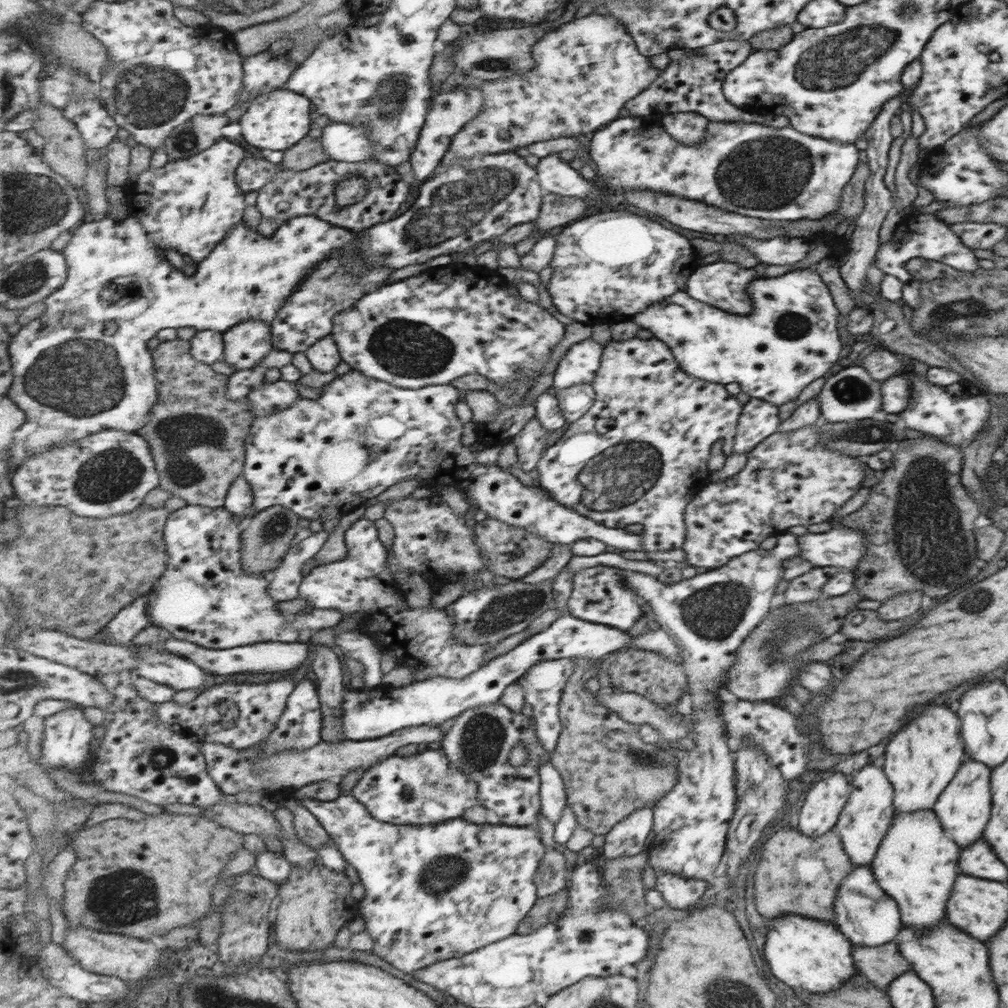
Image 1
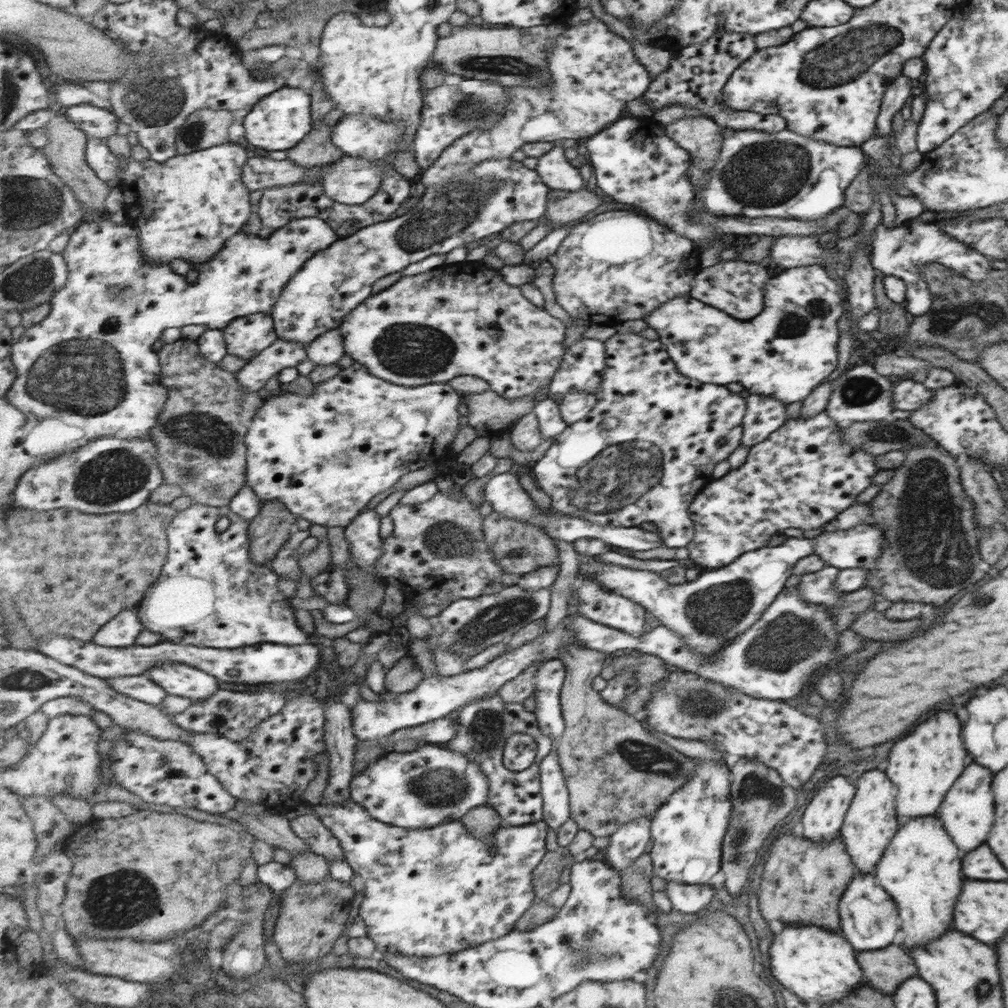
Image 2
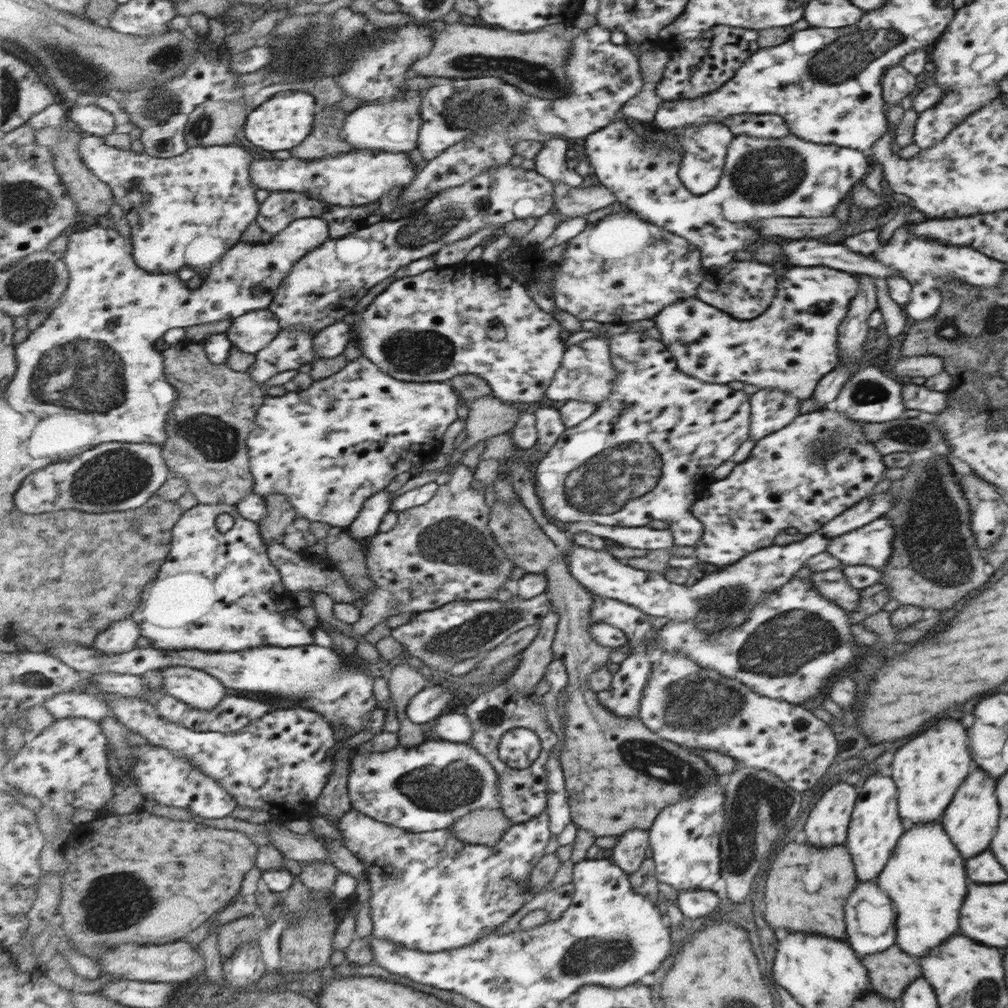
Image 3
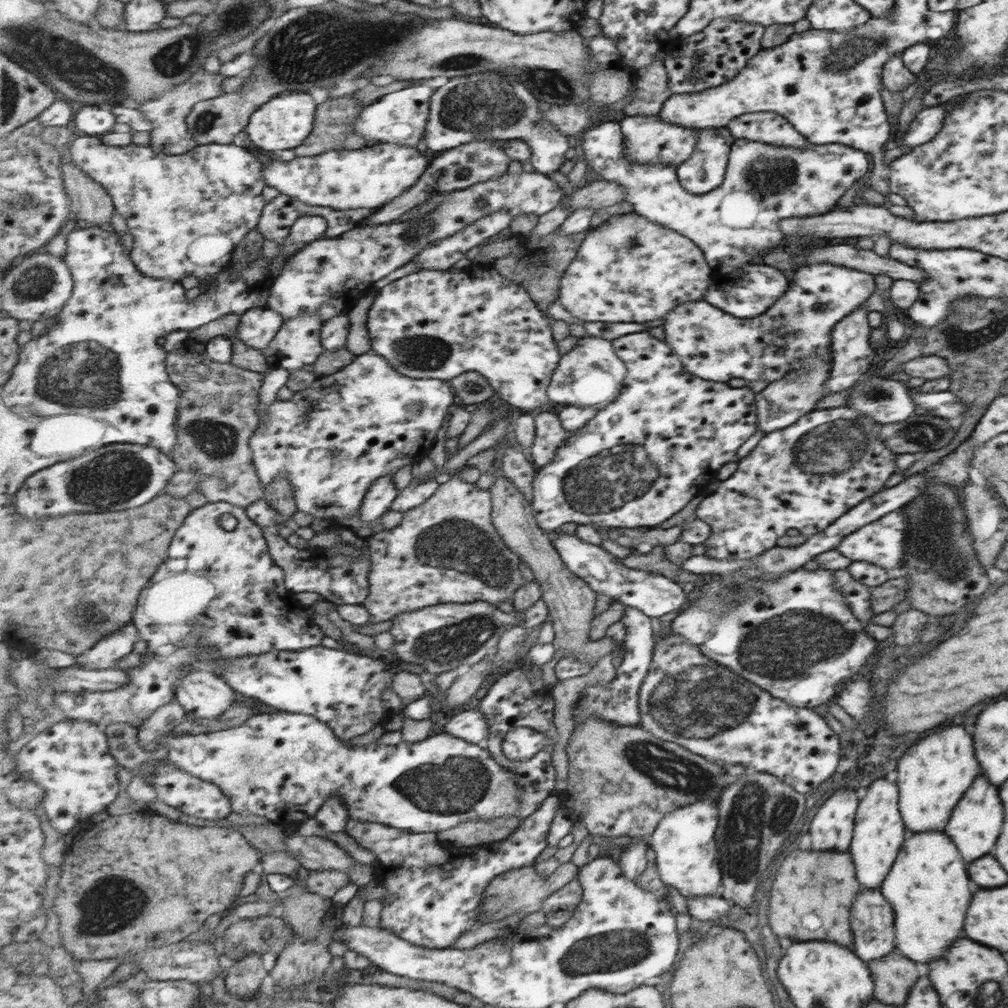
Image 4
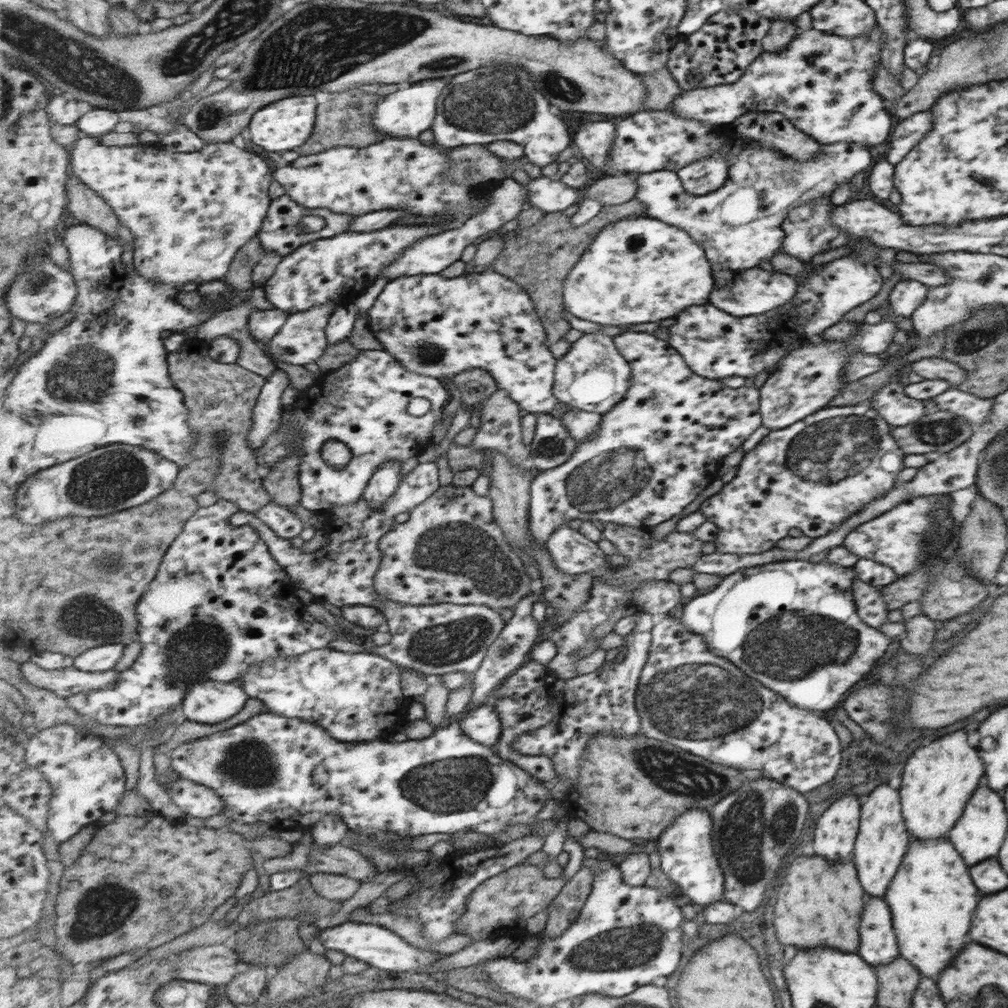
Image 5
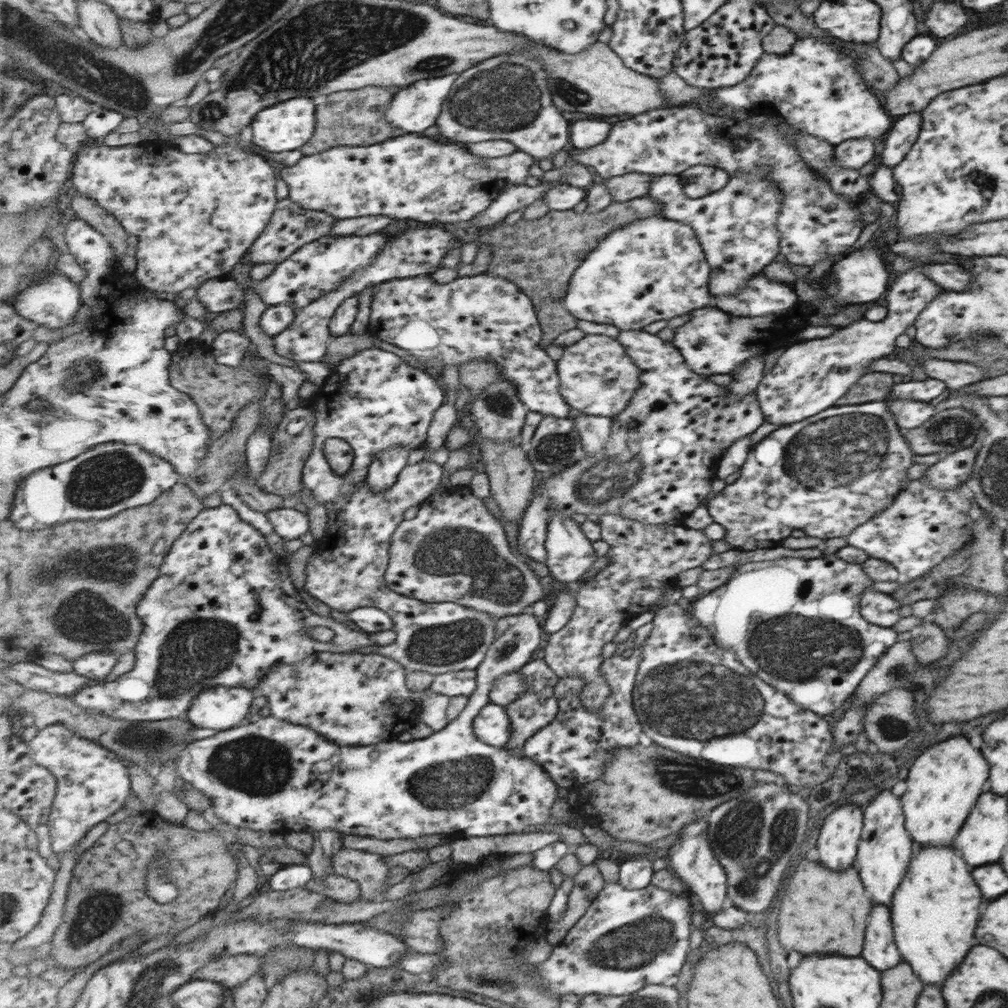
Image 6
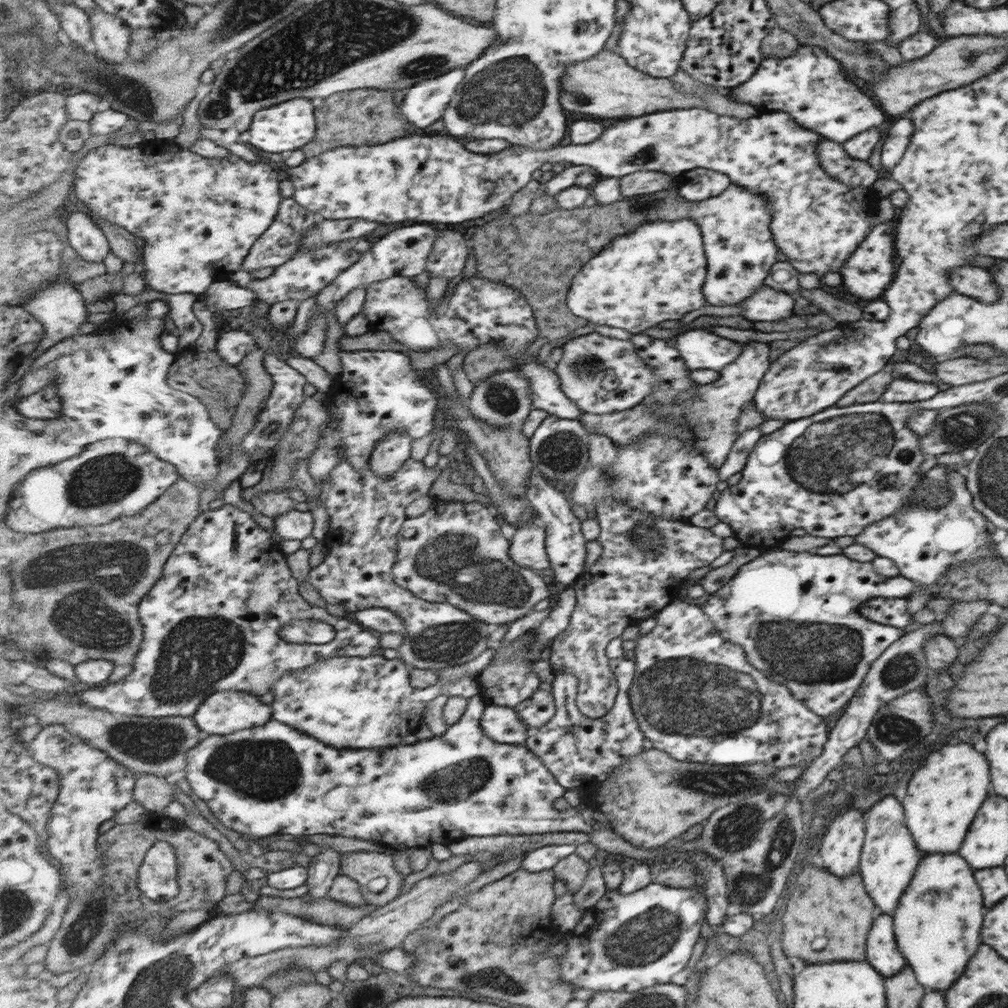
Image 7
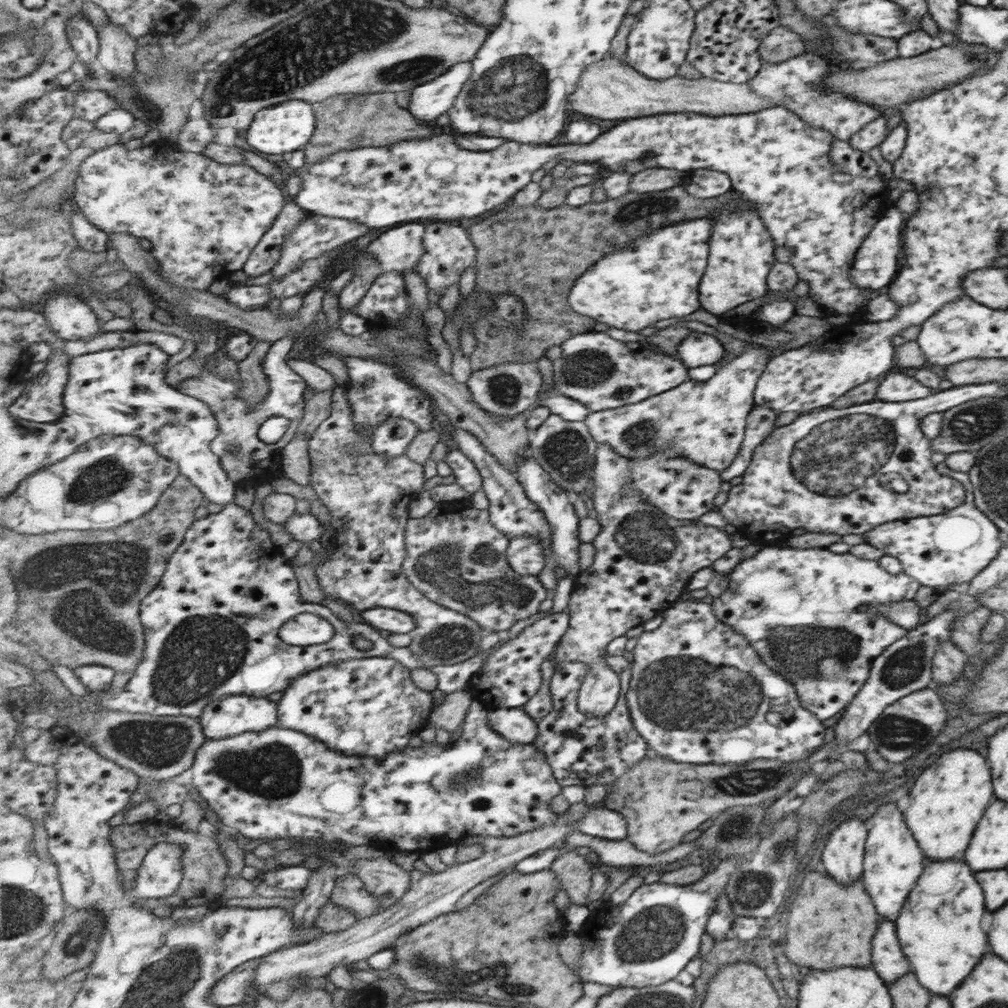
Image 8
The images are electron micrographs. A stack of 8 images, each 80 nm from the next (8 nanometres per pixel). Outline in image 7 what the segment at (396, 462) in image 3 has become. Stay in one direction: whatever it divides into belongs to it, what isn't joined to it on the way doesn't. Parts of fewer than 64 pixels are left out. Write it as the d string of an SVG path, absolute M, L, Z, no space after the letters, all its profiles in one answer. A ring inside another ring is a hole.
M362 350L357 352L340 351L343 363L343 372L334 379L334 385L326 395L328 408L337 407L338 415L334 418L338 431L326 436L324 445L321 445L309 457L310 475L319 482L328 482L332 476L332 470L341 460L351 463L357 470L365 468L371 461L376 446L392 430L406 432L413 440L419 440L429 436L433 430L435 411L441 409L439 392L431 388L430 382L423 376L423 372L414 370L411 365L411 358L399 351L391 350Z

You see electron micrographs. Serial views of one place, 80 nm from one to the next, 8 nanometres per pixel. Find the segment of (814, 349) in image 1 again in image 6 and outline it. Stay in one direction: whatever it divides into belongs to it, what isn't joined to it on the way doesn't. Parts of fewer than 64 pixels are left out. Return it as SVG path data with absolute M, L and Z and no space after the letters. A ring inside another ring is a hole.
M868 241L860 249L851 251L851 253L846 256L846 258L841 258L841 260L839 262L833 263L831 265L829 272L827 272L827 274L824 274L822 276L822 278L819 278L819 280L816 281L816 283L814 285L816 286L817 290L821 290L821 295L823 295L823 296L821 296L821 300L817 300L817 302L805 302L805 301L800 301L798 299L787 310L781 312L781 314L772 315L771 318L769 316L767 316L767 317L755 316L753 318L741 318L741 317L730 318L730 315L728 315L727 313L724 313L723 311L720 311L717 307L709 307L709 306L692 310L691 312L689 312L689 320L687 320L687 322L685 322L685 324L681 324L681 326L679 326L679 328L674 329L675 335L673 336L673 340L671 343L674 347L676 347L676 349L678 351L680 351L680 354L684 357L684 361L687 363L687 365L693 371L696 371L696 373L698 375L700 375L700 374L705 374L705 375L708 375L708 374L727 374L727 375L729 375L729 374L732 374L732 372L735 369L739 369L740 366L743 365L744 362L747 361L748 358L751 358L753 355L757 356L758 354L762 354L762 352L765 353L765 355L766 355L766 353L769 353L772 350L777 350L777 348L785 348L788 344L793 344L795 341L789 342L789 339L791 338L791 336L797 334L797 332L799 332L807 327L811 327L811 326L825 327L826 326L825 319L829 318L833 314L836 314L836 312L838 310L841 310L841 307L843 305L853 304L853 302L855 302L855 304L860 306L864 303L868 303L868 302L875 301L876 299L878 299L879 296L881 296L881 294L883 294L883 292L885 292L885 286L887 286L887 280L889 280L889 274L887 274L887 264L885 264L885 259L887 257L887 254L886 254L887 251L889 251L889 250L886 249L883 245L879 245L875 241L871 241L871 242ZM827 277L835 278L835 282L833 282L833 284L829 284L829 282L827 282Z

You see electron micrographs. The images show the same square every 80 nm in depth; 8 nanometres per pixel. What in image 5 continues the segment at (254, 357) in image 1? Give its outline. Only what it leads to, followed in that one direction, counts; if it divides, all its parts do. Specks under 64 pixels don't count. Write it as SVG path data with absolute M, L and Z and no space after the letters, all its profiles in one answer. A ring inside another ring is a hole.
M279 308L253 310L249 318L249 329L257 343L270 343L284 329L290 314Z

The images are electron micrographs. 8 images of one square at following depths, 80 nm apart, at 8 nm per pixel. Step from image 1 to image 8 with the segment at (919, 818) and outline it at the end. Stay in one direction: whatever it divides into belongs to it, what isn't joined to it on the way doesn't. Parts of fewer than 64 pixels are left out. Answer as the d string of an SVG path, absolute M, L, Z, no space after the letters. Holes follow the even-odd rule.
M929 862L929 870L925 870L925 878L917 882L917 892L909 893L909 906L905 906L905 914L897 918L895 922L896 934L899 936L901 946L905 946L905 954L908 962L913 962L911 972L919 978L921 986L934 995L947 998L948 994L971 972L975 962L981 958L981 954L987 948L987 938L981 930L981 916L985 912L983 908L983 896L981 888L975 882L971 870L965 866L965 862Z

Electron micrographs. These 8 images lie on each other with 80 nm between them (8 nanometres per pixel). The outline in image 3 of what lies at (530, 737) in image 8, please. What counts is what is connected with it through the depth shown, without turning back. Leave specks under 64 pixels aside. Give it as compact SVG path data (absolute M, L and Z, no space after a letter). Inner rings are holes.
M447 713L433 721L433 724L425 724L425 739L451 740L451 742L466 743L473 738L473 727L465 713Z

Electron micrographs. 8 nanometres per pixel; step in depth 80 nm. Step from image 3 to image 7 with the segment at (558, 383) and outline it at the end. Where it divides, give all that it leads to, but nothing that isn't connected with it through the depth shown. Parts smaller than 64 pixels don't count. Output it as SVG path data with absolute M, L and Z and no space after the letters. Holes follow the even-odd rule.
M593 332L572 339L561 347L562 358L555 369L564 394L582 412L609 414L633 409L660 384L655 367L646 364L629 339L615 340Z

